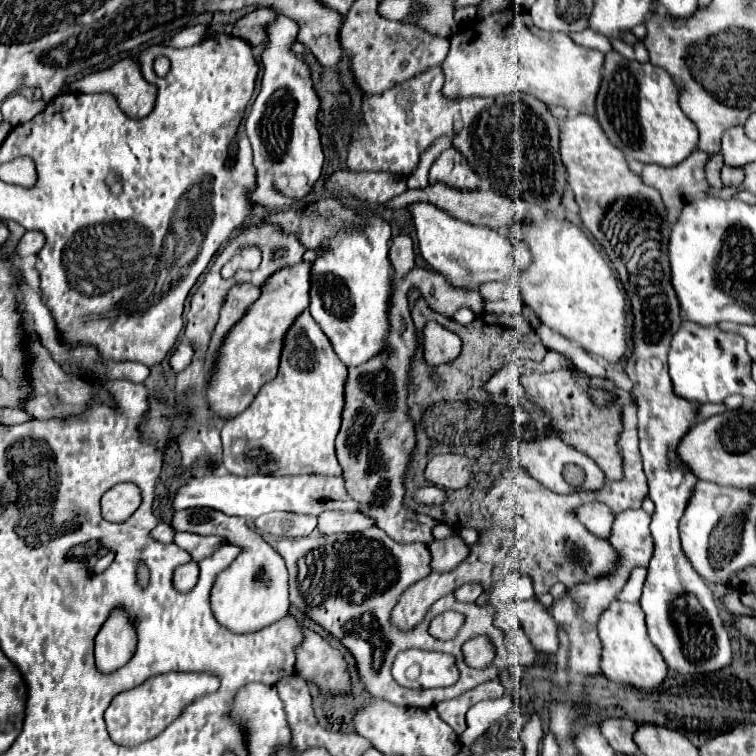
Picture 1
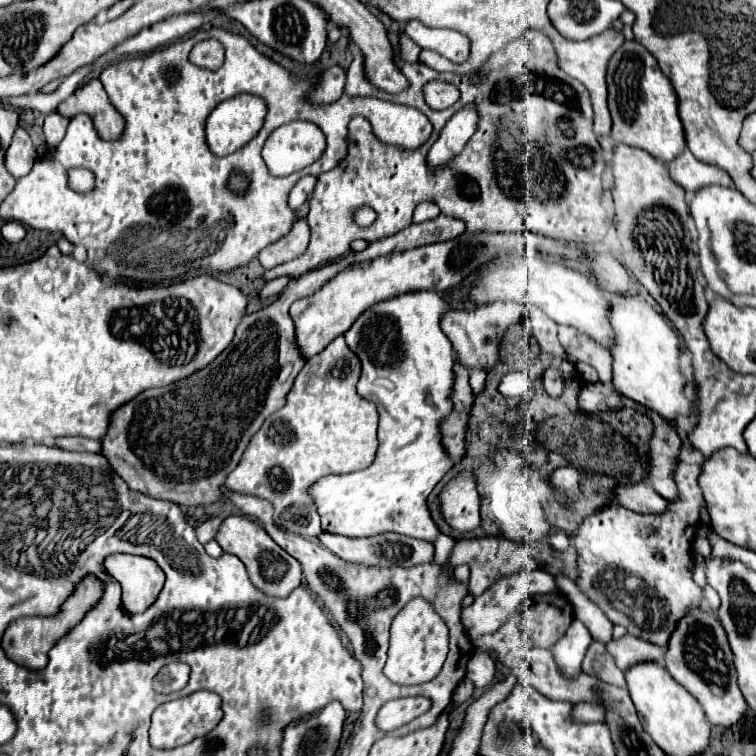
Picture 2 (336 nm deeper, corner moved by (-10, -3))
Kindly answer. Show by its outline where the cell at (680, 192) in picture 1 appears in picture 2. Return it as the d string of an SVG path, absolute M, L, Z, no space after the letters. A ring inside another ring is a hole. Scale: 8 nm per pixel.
M688 149L680 157L668 163L668 173L672 181L678 183L686 191L698 191L706 185L734 187L734 181L724 169L698 161Z

